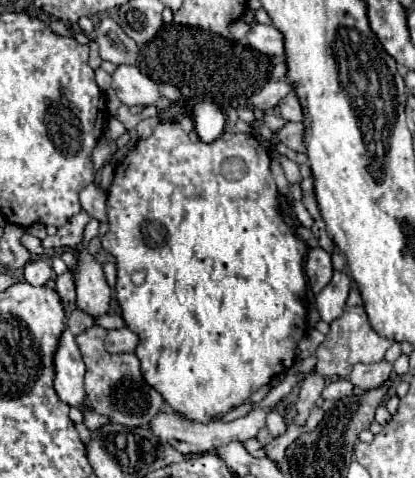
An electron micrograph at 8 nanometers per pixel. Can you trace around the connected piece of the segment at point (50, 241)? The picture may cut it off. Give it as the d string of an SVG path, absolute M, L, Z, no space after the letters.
M79 212L65 226L61 226L55 236L47 236L43 240L43 246L45 248L59 248L59 246L61 248L69 248L69 246L73 248L73 246L81 244L83 242L83 230L85 230L87 222L89 222L87 212Z

